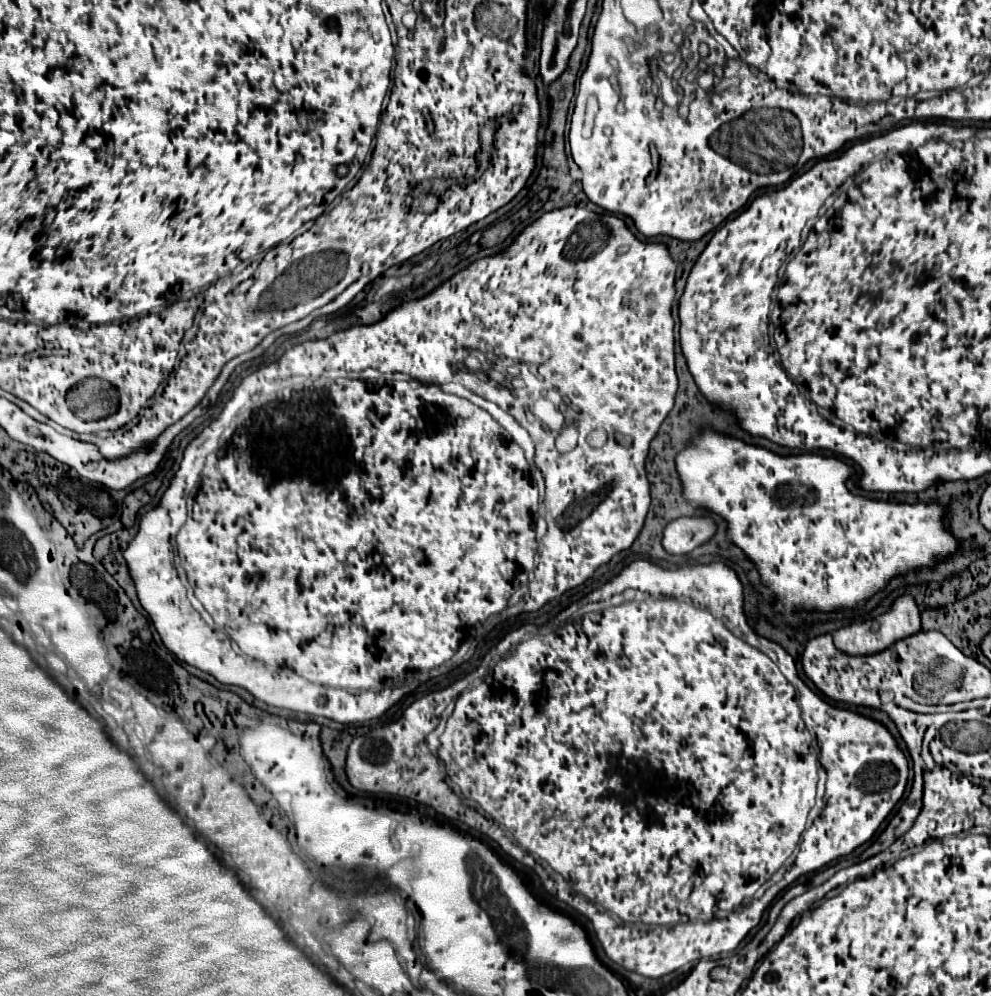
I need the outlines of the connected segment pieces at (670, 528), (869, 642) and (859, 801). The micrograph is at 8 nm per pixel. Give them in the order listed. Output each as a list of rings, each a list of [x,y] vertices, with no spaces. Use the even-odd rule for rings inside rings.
[[[679,517],[665,527],[663,547],[669,553],[683,555],[707,543],[715,535],[715,521],[711,517]]]
[[[901,595],[899,599],[893,601],[891,609],[875,619],[869,619],[869,621],[861,621],[861,623],[853,623],[853,625],[845,625],[841,629],[837,629],[833,633],[835,637],[835,645],[845,651],[845,653],[851,653],[851,655],[869,655],[869,653],[877,653],[877,651],[883,651],[887,649],[891,643],[907,637],[907,635],[913,635],[921,629],[921,609],[919,605],[915,603],[915,599],[911,595]]]
[[[637,559],[637,561],[633,561],[633,563],[631,563],[631,565],[627,565],[627,567],[625,567],[625,569],[623,569],[623,571],[621,571],[621,573],[619,573],[619,575],[617,575],[617,577],[613,577],[613,579],[611,579],[611,581],[609,581],[609,583],[605,583],[605,585],[601,585],[601,587],[599,587],[599,589],[595,589],[595,591],[591,591],[591,593],[589,593],[589,595],[585,595],[585,597],[583,597],[583,599],[579,599],[579,601],[577,601],[577,603],[573,603],[573,605],[571,605],[571,607],[569,607],[569,609],[565,609],[565,611],[563,611],[563,613],[559,613],[559,615],[557,615],[557,617],[555,617],[555,619],[551,619],[551,623],[547,623],[547,625],[543,625],[543,627],[533,627],[533,625],[531,625],[531,627],[523,627],[523,629],[519,629],[519,631],[513,631],[513,633],[509,633],[509,635],[507,635],[507,637],[503,637],[503,639],[501,639],[501,641],[499,641],[499,645],[495,645],[495,647],[493,647],[493,651],[491,651],[491,653],[495,653],[495,655],[493,655],[493,657],[491,657],[491,659],[493,659],[493,661],[491,661],[491,665],[489,665],[489,669],[487,669],[487,673],[483,673],[483,677],[479,677],[479,675],[477,675],[477,685],[475,685],[475,671],[473,671],[473,673],[469,673],[469,675],[467,675],[467,677],[463,677],[463,679],[461,679],[461,681],[457,681],[457,683],[459,683],[459,685],[457,685],[457,687],[459,687],[459,689],[461,689],[461,687],[463,687],[463,683],[469,683],[469,689],[471,689],[471,687],[473,687],[473,689],[471,689],[471,691],[465,691],[465,693],[463,693],[463,691],[459,691],[459,689],[457,689],[457,691],[455,691],[455,689],[453,689],[453,693],[451,693],[451,695],[453,695],[453,697],[455,697],[455,709],[453,709],[453,713],[451,713],[451,717],[449,717],[449,719],[447,719],[447,725],[446,725],[446,713],[445,713],[445,711],[443,711],[443,709],[445,709],[445,701],[447,701],[447,695],[443,695],[443,691],[433,691],[433,692],[431,692],[431,693],[429,693],[429,694],[427,694],[427,695],[425,695],[425,697],[423,697],[423,699],[419,699],[419,701],[415,701],[415,703],[411,703],[411,705],[409,705],[409,707],[407,707],[407,709],[405,709],[405,713],[403,713],[403,715],[401,715],[401,719],[397,719],[397,721],[393,721],[393,723],[387,723],[387,725],[383,725],[383,727],[377,727],[377,729],[373,729],[373,731],[369,731],[369,733],[365,733],[365,735],[361,735],[361,737],[355,737],[355,739],[353,739],[353,741],[351,741],[351,745],[349,745],[349,749],[347,749],[347,761],[345,761],[345,773],[347,773],[347,779],[349,779],[349,783],[351,783],[351,785],[353,785],[353,787],[355,787],[355,789],[359,789],[359,791],[367,791],[367,793],[389,793],[389,795],[401,795],[401,797],[409,797],[409,799],[413,799],[413,801],[417,801],[417,803],[423,803],[423,805],[431,805],[431,807],[433,807],[433,809],[435,809],[435,811],[437,811],[437,813],[441,813],[441,815],[445,815],[445,817],[447,817],[447,819],[457,819],[457,817],[461,817],[461,819],[463,819],[463,821],[467,821],[467,823],[469,823],[469,825],[471,825],[471,819],[469,819],[469,817],[475,817],[475,811],[473,811],[473,809],[475,809],[475,803],[477,803],[477,805],[479,805],[479,807],[481,807],[481,809],[483,809],[483,815],[485,815],[485,817],[487,817],[487,819],[489,819],[489,821],[493,821],[493,823],[495,823],[495,825],[493,825],[493,827],[491,827],[491,839],[493,839],[493,841],[497,841],[497,843],[499,843],[499,847],[501,847],[501,849],[503,849],[503,851],[505,851],[505,853],[507,853],[507,855],[509,855],[509,857],[513,857],[513,859],[517,859],[517,861],[519,861],[519,863],[523,863],[523,865],[529,865],[529,867],[539,867],[539,871],[537,871],[537,875],[539,875],[539,877],[541,877],[541,883],[543,883],[543,889],[545,889],[545,891],[547,891],[547,893],[549,893],[549,895],[553,895],[553,897],[555,897],[555,899],[559,899],[559,901],[563,901],[563,903],[567,903],[567,905],[569,905],[569,907],[573,907],[573,909],[575,909],[575,911],[581,911],[581,913],[583,913],[583,911],[585,911],[585,913],[583,913],[583,915],[585,915],[585,917],[589,917],[589,919],[591,919],[591,923],[593,923],[593,927],[595,927],[595,935],[597,935],[597,939],[599,939],[599,941],[601,941],[601,945],[603,945],[603,951],[605,951],[605,955],[607,955],[607,957],[609,957],[609,959],[611,959],[611,961],[613,961],[613,963],[617,963],[617,965],[621,965],[621,967],[625,967],[625,969],[629,969],[629,971],[635,971],[635,973],[639,973],[639,975],[643,975],[643,977],[649,977],[649,979],[659,979],[659,977],[663,977],[663,975],[667,975],[667,973],[671,973],[671,971],[675,971],[675,969],[679,969],[679,967],[683,967],[683,965],[685,965],[685,963],[689,963],[689,961],[697,961],[697,959],[703,959],[703,957],[713,957],[713,955],[721,955],[721,953],[731,953],[731,951],[735,951],[735,949],[737,949],[737,945],[739,945],[739,943],[741,943],[741,941],[743,941],[743,939],[745,939],[745,937],[747,937],[747,935],[749,935],[749,931],[751,931],[751,929],[753,929],[753,927],[757,927],[757,925],[759,925],[759,921],[761,921],[761,917],[763,917],[763,913],[765,913],[765,909],[767,909],[767,907],[769,907],[769,903],[771,903],[771,901],[773,901],[773,899],[775,899],[775,897],[777,897],[777,895],[779,895],[779,891],[783,891],[783,889],[785,889],[785,887],[789,887],[789,885],[791,885],[791,883],[793,883],[793,881],[797,881],[797,879],[799,879],[799,877],[801,877],[801,875],[807,875],[807,873],[815,873],[815,871],[819,871],[819,869],[823,869],[823,867],[825,867],[825,865],[827,865],[827,863],[831,863],[831,861],[835,861],[835,859],[839,859],[839,857],[845,857],[845,855],[849,855],[849,853],[853,853],[853,851],[855,851],[855,849],[857,849],[857,847],[861,847],[861,845],[865,845],[865,843],[867,843],[867,841],[869,841],[869,839],[871,839],[871,837],[873,837],[873,835],[875,835],[875,831],[877,831],[877,829],[879,829],[879,827],[881,827],[881,823],[883,823],[883,821],[885,821],[885,819],[887,819],[887,817],[889,817],[889,813],[891,813],[891,811],[893,811],[893,807],[895,807],[895,805],[897,805],[897,803],[899,803],[899,801],[901,801],[901,797],[903,797],[903,795],[905,795],[905,789],[907,789],[907,781],[909,781],[909,761],[907,761],[907,757],[905,757],[905,753],[903,753],[903,751],[901,751],[901,747],[899,747],[899,743],[897,743],[897,739],[895,739],[895,737],[893,737],[893,735],[891,735],[891,731],[889,731],[889,729],[887,729],[887,727],[885,727],[885,725],[883,725],[883,723],[879,723],[879,721],[875,721],[875,719],[871,719],[871,717],[865,717],[865,715],[861,715],[861,713],[857,713],[857,711],[849,711],[849,709],[843,709],[843,707],[835,707],[835,705],[831,705],[831,703],[827,703],[827,701],[825,701],[825,699],[821,699],[821,697],[819,697],[819,695],[817,695],[817,693],[815,693],[815,691],[811,691],[811,689],[809,689],[809,687],[807,687],[807,685],[805,685],[805,683],[803,683],[803,681],[801,681],[801,677],[799,677],[799,673],[797,673],[797,667],[795,667],[795,661],[793,661],[793,657],[791,657],[791,655],[789,655],[789,653],[787,653],[787,651],[785,651],[785,649],[783,649],[783,647],[781,647],[781,645],[777,645],[777,643],[773,643],[773,641],[769,641],[769,639],[765,639],[765,637],[761,637],[761,635],[759,635],[759,633],[757,633],[757,631],[755,631],[755,629],[753,629],[753,627],[751,627],[751,625],[749,625],[749,621],[747,621],[747,615],[745,615],[745,587],[743,587],[743,583],[741,583],[741,579],[739,579],[739,575],[737,575],[737,573],[735,573],[735,571],[733,571],[733,569],[731,569],[731,567],[727,567],[727,565],[725,565],[725,563],[703,563],[703,565],[685,565],[685,567],[677,567],[677,569],[665,569],[665,567],[661,567],[661,565],[657,565],[657,563],[653,563],[653,561],[647,561],[647,559]],[[627,589],[633,589],[633,591],[641,591],[641,593],[643,593],[643,594],[645,594],[645,595],[646,595],[646,596],[647,596],[647,597],[646,597],[646,598],[645,598],[645,599],[643,599],[643,601],[625,601],[625,603],[619,603],[619,605],[615,605],[615,603],[611,603],[611,599],[613,599],[613,597],[615,597],[615,595],[621,595],[621,593],[623,593],[623,591],[627,591]],[[787,681],[789,681],[789,683],[791,683],[791,685],[793,685],[793,687],[797,687],[797,691],[799,691],[799,695],[801,695],[801,697],[803,697],[803,699],[801,699],[801,703],[803,703],[803,705],[805,705],[805,707],[807,707],[807,713],[809,713],[809,715],[811,715],[811,719],[813,719],[813,723],[815,723],[815,725],[812,725],[812,722],[810,722],[810,716],[809,716],[809,717],[808,717],[808,718],[809,718],[809,724],[805,724],[805,723],[803,723],[803,717],[801,717],[801,711],[799,711],[799,703],[797,703],[797,693],[795,693],[795,689],[793,689],[793,687],[791,687],[791,685],[789,685],[789,683],[787,683]],[[813,737],[814,737],[814,738],[815,738],[815,739],[816,739],[816,742],[817,742],[817,744],[818,744],[818,746],[819,746],[819,747],[821,747],[821,763],[823,763],[823,767],[825,767],[825,769],[824,769],[824,768],[823,768],[823,767],[820,767],[820,768],[819,768],[819,765],[821,765],[821,763],[819,763],[819,749],[815,749],[815,745],[813,745],[813,743],[815,743],[815,739],[813,739]],[[447,777],[449,777],[449,779],[451,779],[451,781],[453,781],[453,785],[455,785],[455,787],[457,787],[457,793],[459,793],[459,797],[465,797],[465,799],[471,799],[471,801],[475,801],[475,803],[465,803],[465,807],[463,807],[463,805],[461,805],[461,803],[463,803],[463,801],[461,801],[461,799],[459,799],[459,797],[457,797],[457,795],[455,795],[455,793],[453,793],[453,789],[451,789],[451,787],[449,787],[449,785],[447,785],[447,783],[445,783],[445,779],[447,779]],[[747,825],[749,825],[749,827],[751,827],[751,835],[749,835],[749,839],[747,839],[747,831],[745,831],[745,829],[747,829]],[[801,837],[803,837],[803,841],[801,841],[801,851],[799,851],[799,855],[797,855],[797,859],[795,859],[795,865],[793,865],[793,867],[791,867],[791,869],[789,869],[789,871],[787,871],[787,875],[785,875],[785,877],[783,877],[783,881],[779,881],[779,885],[773,885],[773,887],[771,887],[771,889],[769,889],[769,891],[767,891],[767,893],[765,893],[765,895],[763,895],[763,899],[753,899],[753,895],[755,895],[755,893],[757,893],[757,889],[759,889],[759,887],[761,887],[761,885],[765,885],[765,883],[767,883],[767,881],[769,881],[769,879],[771,879],[771,877],[773,877],[773,875],[775,875],[775,873],[777,873],[777,871],[779,871],[779,869],[781,869],[781,867],[783,867],[783,865],[785,865],[785,861],[787,861],[787,859],[789,859],[789,857],[791,857],[791,855],[793,855],[793,851],[795,851],[795,847],[797,847],[797,845],[799,845],[799,839],[801,839]],[[547,867],[549,867],[549,869],[551,869],[551,871],[553,871],[553,873],[557,873],[557,875],[559,875],[559,877],[563,877],[563,881],[561,881],[561,883],[555,883],[555,881],[553,881],[553,879],[551,879],[551,875],[549,875],[549,873],[547,873]],[[717,911],[725,911],[725,913],[729,913],[729,911],[731,911],[731,913],[729,913],[729,915],[727,915],[727,917],[717,917]]]

